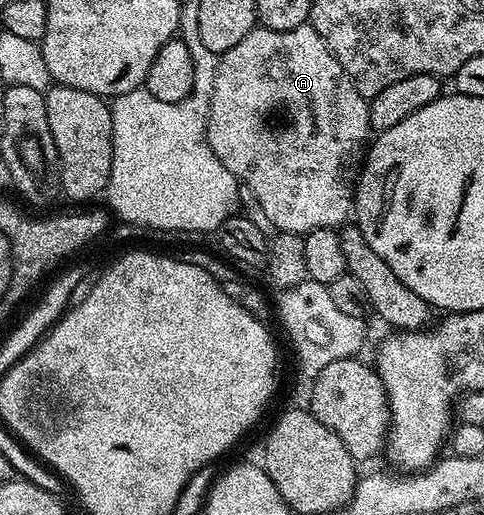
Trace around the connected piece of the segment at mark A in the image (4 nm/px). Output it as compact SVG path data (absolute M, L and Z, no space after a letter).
M257 25L250 33L246 33L246 37L242 37L242 41L238 41L238 45L234 45L234 49L225 51L220 56L218 73L214 77L214 89L208 102L208 144L210 149L214 149L218 161L222 161L222 165L226 165L226 169L230 169L230 173L234 173L234 177L240 180L241 184L249 186L251 192L258 197L263 212L273 222L276 231L292 231L296 235L304 235L323 227L336 229L347 220L344 218L347 215L349 218L354 211L356 181L364 161L366 148L370 143L368 105L369 100L360 96L354 81L344 72L342 65L326 45L326 41L318 37L318 33L311 25L289 31L275 31Z

